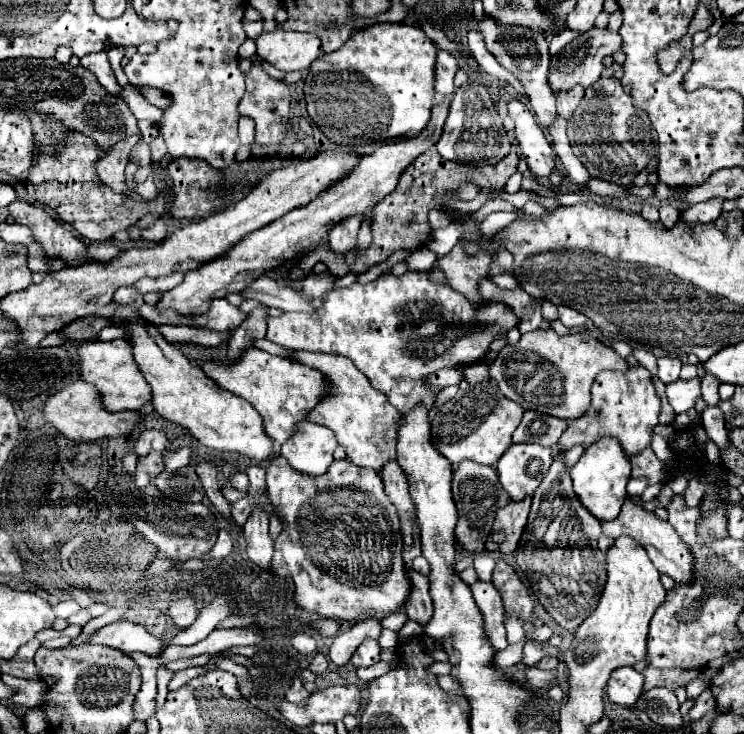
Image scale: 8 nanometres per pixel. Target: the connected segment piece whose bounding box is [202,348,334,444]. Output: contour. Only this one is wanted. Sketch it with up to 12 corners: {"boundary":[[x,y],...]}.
{"boundary":[[258,348],[208,362],[216,384],[250,402],[268,436],[290,440],[334,392],[322,372]]}

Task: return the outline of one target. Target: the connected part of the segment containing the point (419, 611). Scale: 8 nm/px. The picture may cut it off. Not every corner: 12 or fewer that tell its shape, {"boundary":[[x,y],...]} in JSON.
{"boundary":[[410,572],[412,594],[406,614],[422,628],[434,612],[428,578]]}

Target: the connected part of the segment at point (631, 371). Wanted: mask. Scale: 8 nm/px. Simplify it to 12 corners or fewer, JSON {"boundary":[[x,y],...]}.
{"boundary":[[644,366],[604,370],[592,408],[568,422],[558,452],[616,438],[650,446],[660,398]]}

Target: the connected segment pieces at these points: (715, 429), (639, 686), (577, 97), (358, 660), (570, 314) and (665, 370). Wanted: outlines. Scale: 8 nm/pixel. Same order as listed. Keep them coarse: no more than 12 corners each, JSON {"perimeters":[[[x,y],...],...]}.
{"perimeters":[[[720,408],[702,412],[702,426],[710,440],[728,448],[728,430]],[[632,666],[612,672],[608,698],[634,706],[644,692],[644,676]],[[574,86],[556,94],[558,114],[570,120],[584,98],[584,88]],[[364,640],[350,662],[356,668],[380,662],[380,644]],[[558,306],[566,328],[582,328],[588,318],[568,306]],[[658,358],[658,378],[670,384],[680,378],[680,358]]]}

